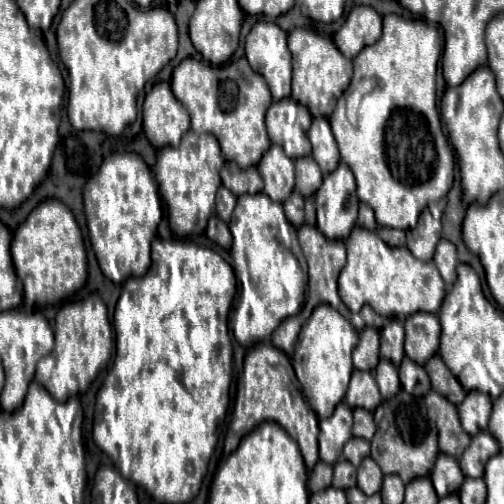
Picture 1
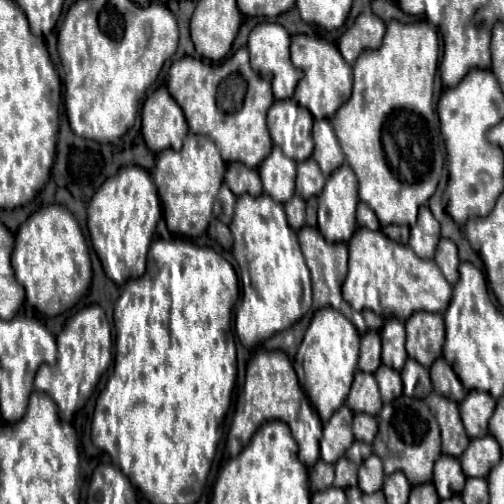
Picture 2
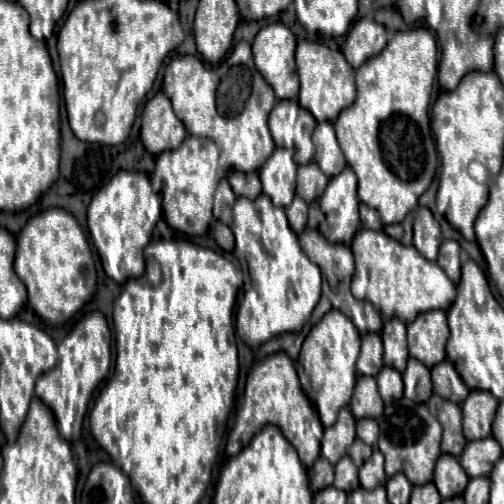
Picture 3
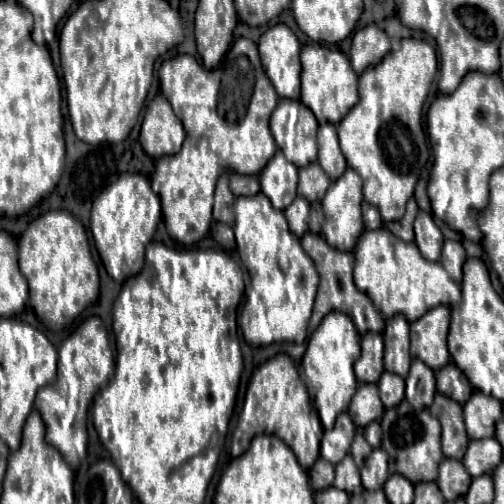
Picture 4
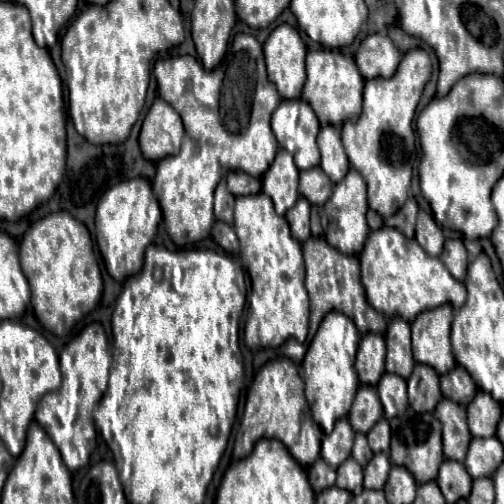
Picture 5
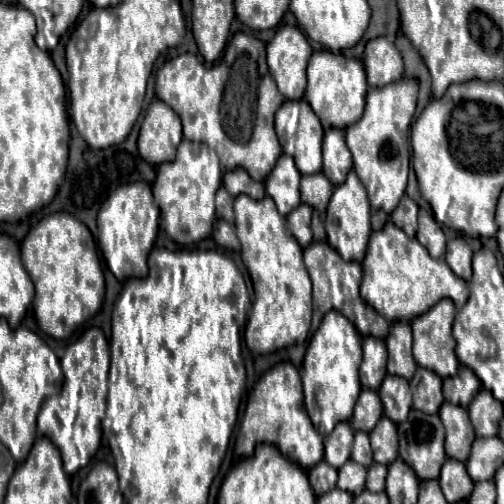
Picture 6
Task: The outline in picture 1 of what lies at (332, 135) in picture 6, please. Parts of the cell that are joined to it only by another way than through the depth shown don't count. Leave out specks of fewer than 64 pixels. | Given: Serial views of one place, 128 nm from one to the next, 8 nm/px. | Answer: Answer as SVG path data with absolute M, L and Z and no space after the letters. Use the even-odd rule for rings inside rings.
M314 118L308 130L308 138L312 142L312 156L318 162L322 174L332 172L332 168L336 168L336 164L340 162L340 154L328 118Z

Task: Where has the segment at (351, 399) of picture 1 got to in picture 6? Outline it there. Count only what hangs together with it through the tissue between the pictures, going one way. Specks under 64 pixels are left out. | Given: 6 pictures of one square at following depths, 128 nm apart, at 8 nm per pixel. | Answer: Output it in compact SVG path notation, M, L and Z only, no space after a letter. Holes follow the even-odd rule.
M362 390L350 420L352 428L360 432L370 432L376 426L376 420L380 420L380 416L382 416L382 404L380 404L378 392Z

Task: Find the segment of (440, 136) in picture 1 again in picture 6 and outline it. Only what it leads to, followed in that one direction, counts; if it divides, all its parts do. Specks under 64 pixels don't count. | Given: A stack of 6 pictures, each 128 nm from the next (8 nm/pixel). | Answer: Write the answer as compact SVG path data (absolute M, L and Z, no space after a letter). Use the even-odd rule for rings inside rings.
M402 78L396 82L390 82L382 88L370 88L366 96L366 108L364 114L358 122L346 128L346 144L352 152L354 158L354 172L360 176L368 190L368 200L374 210L382 208L384 212L392 212L400 198L406 192L408 184L408 168L410 168L410 142L408 142L408 132L410 132L410 122L416 112L416 100L418 100L418 78Z

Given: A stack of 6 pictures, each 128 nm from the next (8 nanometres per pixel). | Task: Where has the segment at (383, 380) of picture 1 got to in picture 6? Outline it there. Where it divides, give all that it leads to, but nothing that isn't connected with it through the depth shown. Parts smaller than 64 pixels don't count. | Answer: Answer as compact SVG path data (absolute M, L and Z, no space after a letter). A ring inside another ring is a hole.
M388 374L384 378L378 394L380 394L382 406L384 406L384 414L392 422L406 420L410 406L412 406L412 394L410 394L410 388L408 388L408 380Z

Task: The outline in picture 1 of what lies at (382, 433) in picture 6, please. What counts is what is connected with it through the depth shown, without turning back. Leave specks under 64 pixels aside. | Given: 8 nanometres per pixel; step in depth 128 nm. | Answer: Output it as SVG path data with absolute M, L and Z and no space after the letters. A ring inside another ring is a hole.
M354 408L354 436L370 440L376 432L376 424L372 420L370 412L364 412L364 408Z

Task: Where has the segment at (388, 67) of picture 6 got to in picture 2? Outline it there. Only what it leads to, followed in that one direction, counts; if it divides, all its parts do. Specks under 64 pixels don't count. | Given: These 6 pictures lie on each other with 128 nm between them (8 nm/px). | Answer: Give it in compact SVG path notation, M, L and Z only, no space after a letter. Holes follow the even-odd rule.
M360 14L354 24L340 36L338 50L348 64L354 64L356 56L364 48L378 48L384 36L386 24L376 14Z

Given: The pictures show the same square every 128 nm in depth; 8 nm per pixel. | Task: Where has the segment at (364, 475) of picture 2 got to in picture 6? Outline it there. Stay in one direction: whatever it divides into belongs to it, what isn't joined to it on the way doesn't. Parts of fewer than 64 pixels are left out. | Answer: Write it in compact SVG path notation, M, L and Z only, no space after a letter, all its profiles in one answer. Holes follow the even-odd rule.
M374 462L374 464L368 468L366 488L368 488L368 490L372 490L372 492L382 492L382 490L384 490L384 480L386 480L386 474L388 474L388 466Z

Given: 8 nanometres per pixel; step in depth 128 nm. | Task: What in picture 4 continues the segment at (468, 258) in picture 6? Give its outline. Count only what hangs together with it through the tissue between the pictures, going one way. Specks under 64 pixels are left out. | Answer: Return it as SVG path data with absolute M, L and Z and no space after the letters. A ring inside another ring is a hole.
M446 240L444 246L442 246L440 264L450 274L450 278L454 282L458 282L458 284L462 280L462 264L464 264L464 260L466 260L466 252L464 252L462 244L456 242L456 240Z

